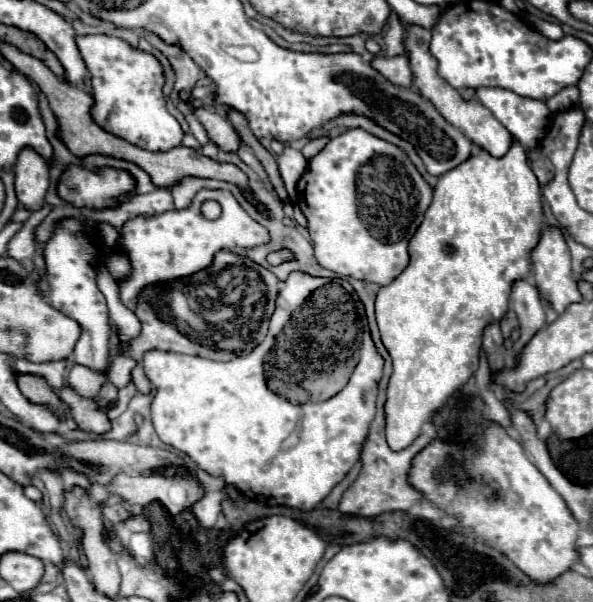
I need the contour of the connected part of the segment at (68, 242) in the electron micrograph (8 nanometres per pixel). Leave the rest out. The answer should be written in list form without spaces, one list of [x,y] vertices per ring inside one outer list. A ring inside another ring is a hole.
[[[64,220],[58,226],[54,238],[48,240],[44,250],[46,280],[50,286],[48,298],[56,310],[74,318],[82,326],[82,336],[72,352],[72,362],[82,364],[94,372],[108,374],[112,362],[110,348],[108,348],[108,340],[112,334],[110,320],[108,320],[108,306],[96,284],[96,272],[94,266],[90,264],[90,248],[80,246],[80,238],[82,238],[82,222]]]

